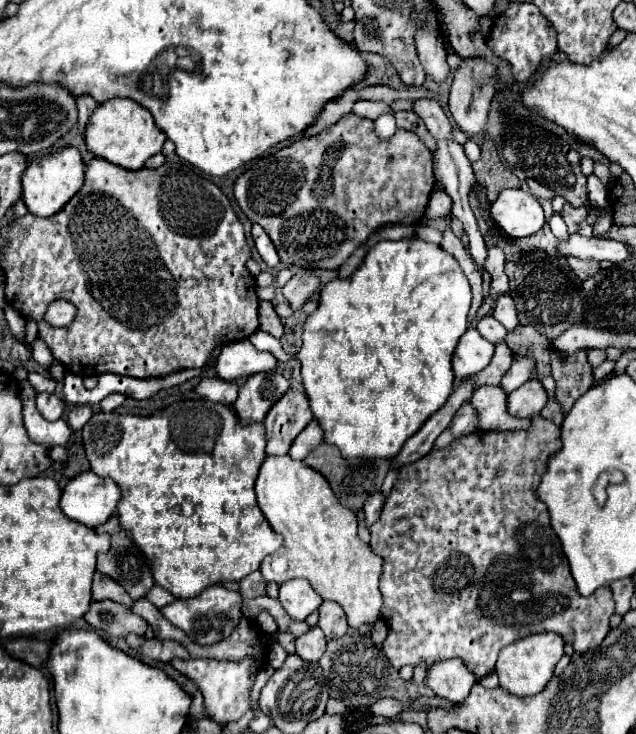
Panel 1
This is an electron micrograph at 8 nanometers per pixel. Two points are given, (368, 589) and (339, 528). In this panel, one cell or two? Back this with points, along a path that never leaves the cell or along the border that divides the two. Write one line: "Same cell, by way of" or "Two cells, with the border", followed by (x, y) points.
Same cell, by way of (346, 578)

